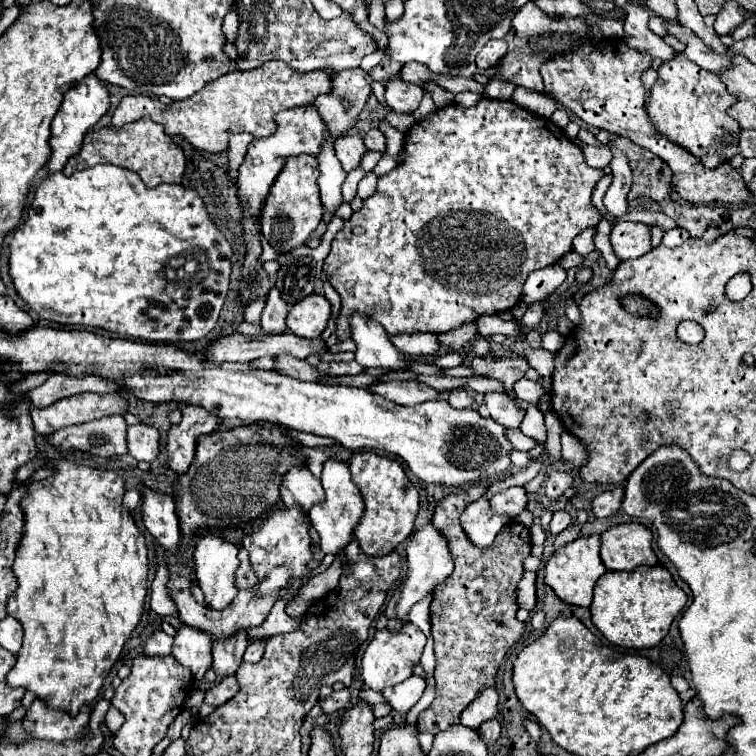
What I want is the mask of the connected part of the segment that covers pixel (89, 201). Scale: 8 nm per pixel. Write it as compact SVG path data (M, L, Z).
M95 165L83 171L75 171L69 177L65 177L61 171L49 173L35 185L35 193L27 209L27 217L13 233L13 239L9 243L9 275L21 299L29 305L29 309L33 309L45 321L55 321L61 325L97 327L97 329L113 331L143 341L165 341L165 343L197 341L215 327L219 319L219 311L225 303L227 289L229 289L229 275L231 275L231 245L213 225L201 197L193 189L187 189L183 185L167 185L167 183L147 189L141 177L129 169L121 169L115 165Z

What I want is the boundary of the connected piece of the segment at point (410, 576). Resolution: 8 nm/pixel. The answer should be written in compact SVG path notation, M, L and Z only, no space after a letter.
M431 521L413 533L413 539L407 543L405 551L407 551L407 571L399 583L399 597L395 603L387 603L385 607L385 615L389 619L397 617L403 623L407 623L407 611L411 609L411 605L423 599L427 593L433 593L433 589L439 583L443 583L453 571L453 557L449 551L449 541L437 533Z

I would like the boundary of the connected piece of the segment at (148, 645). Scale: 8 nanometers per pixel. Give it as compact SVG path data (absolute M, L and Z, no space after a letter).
M153 631L145 641L145 653L147 655L169 655L173 647L173 637L165 635L163 631Z

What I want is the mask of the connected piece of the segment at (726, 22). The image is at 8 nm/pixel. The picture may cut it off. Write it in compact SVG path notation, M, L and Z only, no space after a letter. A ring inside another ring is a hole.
M725 1L723 9L719 11L717 15L717 21L715 21L715 31L717 35L729 35L729 31L733 31L735 27L739 27L739 23L743 21L743 15L747 11L737 3L737 1Z

